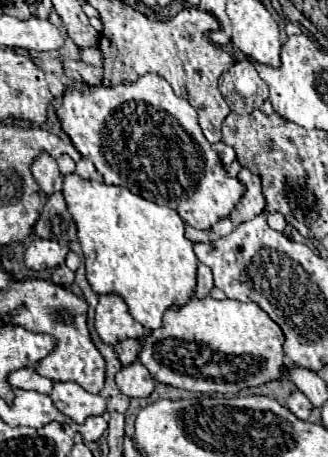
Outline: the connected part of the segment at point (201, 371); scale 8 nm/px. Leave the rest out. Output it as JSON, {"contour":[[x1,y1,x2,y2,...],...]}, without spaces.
{"contour":[[211,296,199,300,191,298,181,308,169,308,163,314,163,326,151,330,141,340,139,362,149,370,151,378,173,388,201,392,201,394,235,394,239,390,261,386,273,380,279,380,283,366,283,332,279,326,255,306,255,302,239,302,239,300,213,300]]}

